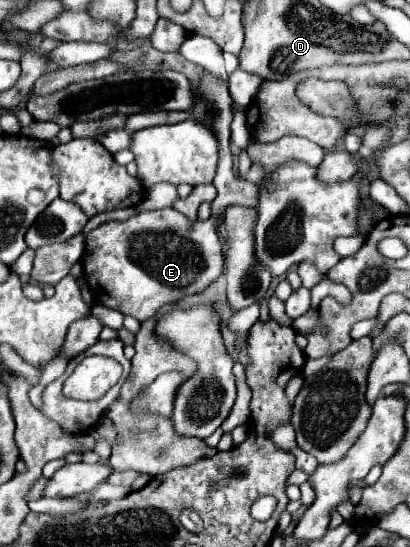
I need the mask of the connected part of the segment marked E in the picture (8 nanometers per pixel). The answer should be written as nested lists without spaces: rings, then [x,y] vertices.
[[[204,73],[198,83],[192,117],[212,127],[220,139],[220,163],[214,179],[214,185],[220,187],[220,199],[214,199],[212,217],[208,221],[190,221],[176,209],[140,211],[126,221],[98,225],[86,235],[86,251],[82,255],[84,277],[94,293],[94,299],[102,305],[144,321],[150,319],[162,305],[178,301],[184,295],[200,293],[222,275],[224,253],[216,231],[220,213],[230,203],[248,203],[248,207],[256,207],[260,195],[258,187],[252,187],[232,175],[232,155],[228,149],[232,123],[230,105],[232,99],[228,87],[210,73]]]

